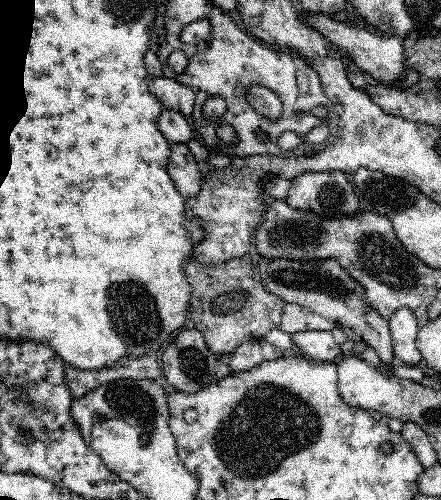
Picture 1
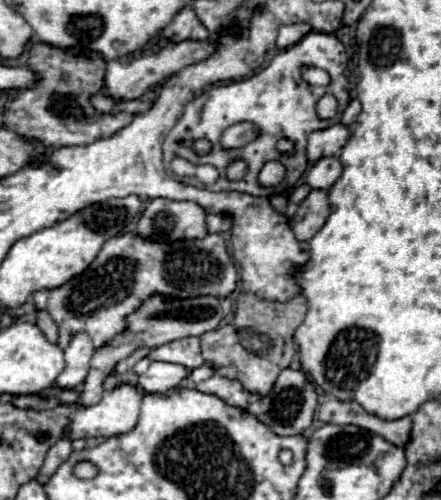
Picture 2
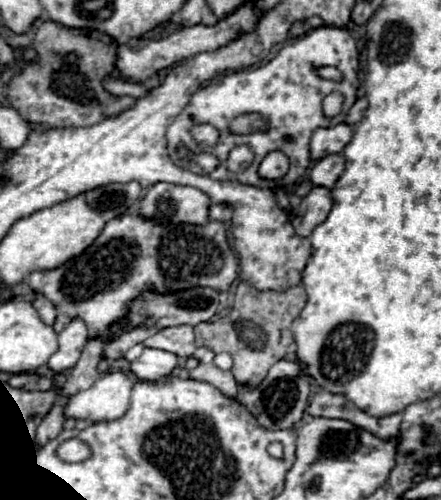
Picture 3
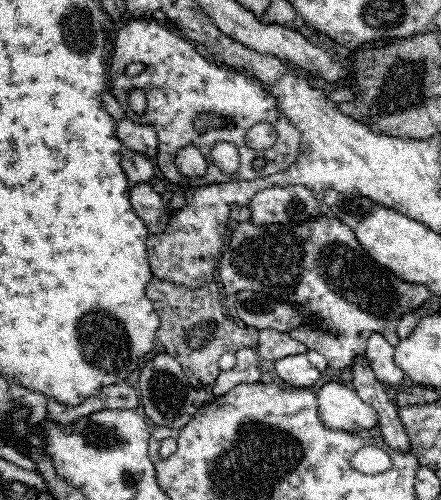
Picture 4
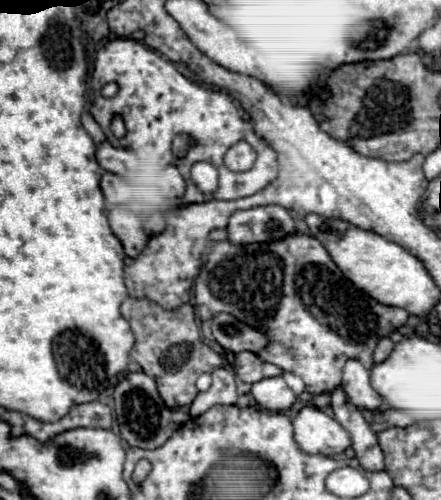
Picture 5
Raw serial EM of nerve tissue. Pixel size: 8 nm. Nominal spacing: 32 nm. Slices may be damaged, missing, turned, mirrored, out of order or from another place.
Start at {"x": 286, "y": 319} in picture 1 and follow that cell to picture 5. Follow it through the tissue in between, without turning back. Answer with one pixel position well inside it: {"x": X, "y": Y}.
{"x": 249, "y": 369}

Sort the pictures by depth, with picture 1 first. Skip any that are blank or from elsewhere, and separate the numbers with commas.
1, 2, 3, 4, 5

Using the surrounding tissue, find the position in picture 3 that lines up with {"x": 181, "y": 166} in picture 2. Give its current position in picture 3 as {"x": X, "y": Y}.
{"x": 185, "y": 154}

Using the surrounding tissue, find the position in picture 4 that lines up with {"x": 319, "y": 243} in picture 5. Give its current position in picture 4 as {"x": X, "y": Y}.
{"x": 341, "y": 221}

